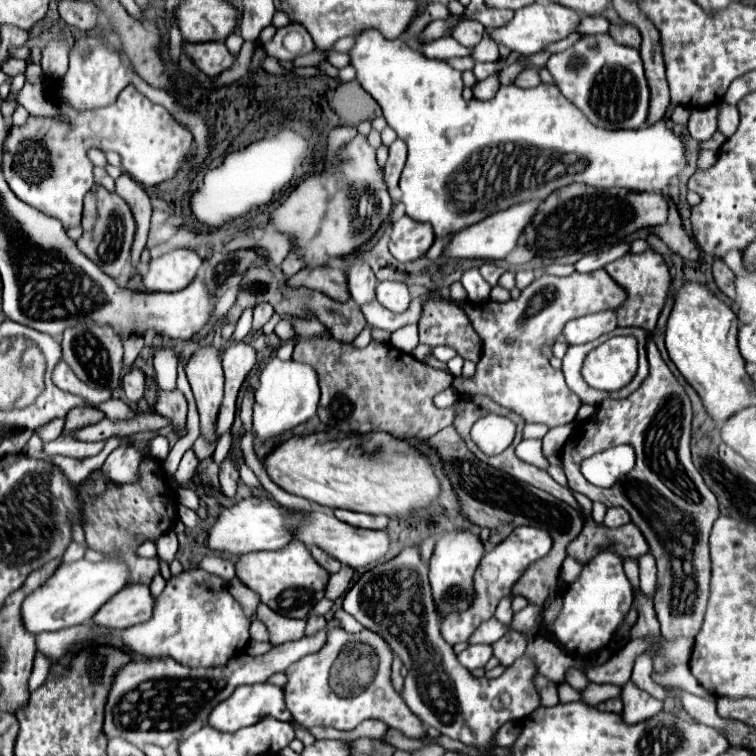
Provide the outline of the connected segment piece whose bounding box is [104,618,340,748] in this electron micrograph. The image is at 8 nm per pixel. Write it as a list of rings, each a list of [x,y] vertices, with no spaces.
[[[332,618],[326,628],[316,632],[314,636],[304,636],[296,642],[274,646],[262,656],[238,654],[228,664],[216,668],[188,668],[172,658],[136,660],[134,664],[130,662],[116,674],[116,680],[112,684],[106,704],[104,732],[108,738],[124,738],[138,748],[142,748],[144,744],[156,744],[166,748],[174,740],[182,738],[184,728],[192,720],[204,718],[204,714],[208,716],[238,686],[266,682],[270,676],[286,672],[288,666],[296,660],[318,652],[326,644],[328,632],[338,626],[340,622]]]

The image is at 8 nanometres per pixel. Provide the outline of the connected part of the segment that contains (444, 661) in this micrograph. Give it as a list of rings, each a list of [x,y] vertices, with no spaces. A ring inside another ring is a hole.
[[[406,548],[396,556],[394,560],[380,564],[372,570],[368,570],[364,576],[356,580],[356,584],[346,592],[344,610],[354,616],[364,628],[380,634],[392,648],[394,654],[400,656],[404,666],[408,668],[408,674],[404,678],[404,688],[400,692],[402,700],[408,704],[408,708],[422,720],[424,726],[432,726],[440,730],[440,734],[446,734],[454,740],[460,740],[468,746],[478,746],[480,750],[486,750],[492,746],[494,732],[510,720],[520,720],[540,708],[540,694],[534,686],[534,676],[538,674],[536,664],[530,660],[528,654],[520,656],[512,666],[506,668],[506,672],[500,678],[488,680],[488,678],[474,678],[466,668],[462,668],[456,660],[456,654],[450,644],[446,644],[440,636],[440,620],[436,616],[436,608],[432,602],[432,592],[428,584],[428,564],[420,560],[418,548]]]

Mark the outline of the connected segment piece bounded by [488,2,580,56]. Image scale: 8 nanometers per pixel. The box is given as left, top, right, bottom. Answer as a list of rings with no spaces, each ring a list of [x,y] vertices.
[[[536,2],[532,6],[516,10],[514,18],[508,24],[504,24],[500,28],[492,28],[492,30],[488,28],[488,34],[498,46],[508,46],[510,50],[516,50],[524,56],[530,56],[530,54],[540,52],[546,44],[566,38],[570,32],[574,32],[578,22],[580,22],[578,12],[572,12],[570,8],[564,8],[564,6],[552,4],[552,2],[546,2],[546,4]]]

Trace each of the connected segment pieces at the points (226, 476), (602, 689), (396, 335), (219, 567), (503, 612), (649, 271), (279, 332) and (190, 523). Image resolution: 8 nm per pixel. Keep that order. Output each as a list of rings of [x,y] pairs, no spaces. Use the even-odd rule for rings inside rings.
[[[228,454],[228,458],[220,466],[220,492],[228,498],[234,498],[238,480],[240,480],[240,476],[238,476],[238,470],[234,468],[234,464],[232,464],[232,454]]]
[[[590,684],[584,692],[582,692],[582,700],[590,706],[596,706],[604,700],[610,700],[610,698],[620,698],[620,692],[622,688],[620,686],[614,686],[614,684]]]
[[[408,324],[408,326],[402,326],[396,332],[392,332],[390,344],[400,348],[402,352],[412,354],[412,350],[418,346],[418,328],[416,328],[416,324]]]
[[[214,553],[204,557],[199,563],[199,566],[209,574],[220,576],[220,578],[226,580],[226,582],[230,582],[236,576],[235,564]]]
[[[504,598],[504,600],[500,600],[500,604],[498,604],[498,608],[496,608],[496,614],[494,614],[500,622],[504,622],[504,624],[508,624],[510,620],[512,620],[512,608],[510,608],[510,598]]]
[[[646,250],[642,254],[626,254],[620,260],[606,264],[604,270],[620,288],[626,290],[626,296],[628,296],[624,304],[618,306],[616,310],[618,326],[638,326],[638,328],[644,328],[650,336],[652,330],[656,328],[656,320],[666,302],[666,294],[670,286],[670,274],[664,258],[652,250]]]
[[[282,318],[282,320],[278,322],[274,332],[276,332],[276,336],[278,336],[280,340],[290,340],[290,338],[294,338],[294,336],[296,336],[296,332],[294,332],[294,328],[292,328],[290,320],[286,320],[286,318]]]
[[[180,506],[178,508],[178,516],[180,516],[180,520],[182,520],[182,524],[186,526],[186,528],[196,528],[198,526],[198,514],[194,512],[194,510],[190,510],[190,508],[184,508],[184,506]]]

